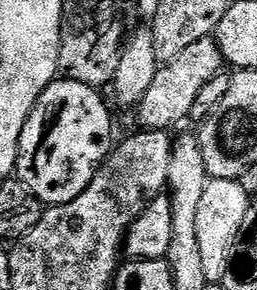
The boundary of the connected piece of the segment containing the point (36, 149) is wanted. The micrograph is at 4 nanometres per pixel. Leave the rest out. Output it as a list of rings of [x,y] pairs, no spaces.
[[[55,78],[40,94],[20,134],[16,176],[43,205],[67,204],[84,194],[98,167],[115,147],[111,105],[108,100],[106,105],[102,95],[84,82],[65,78]]]

